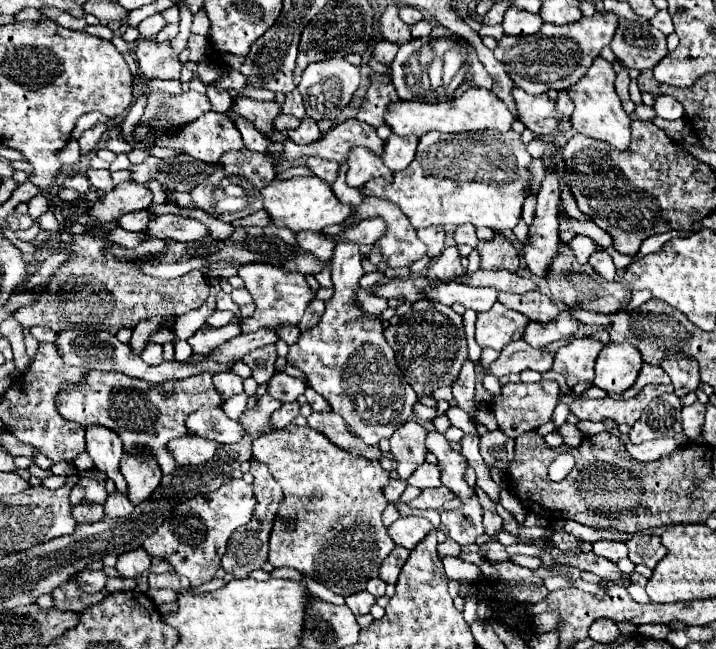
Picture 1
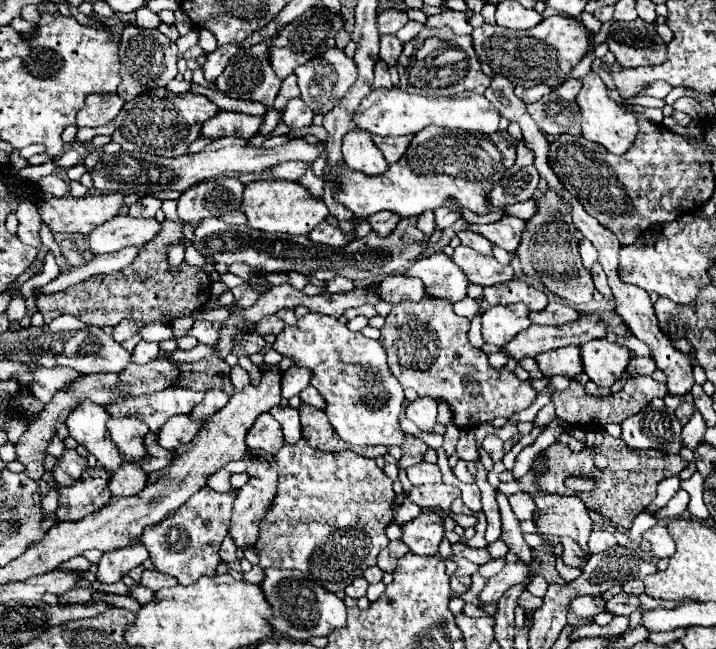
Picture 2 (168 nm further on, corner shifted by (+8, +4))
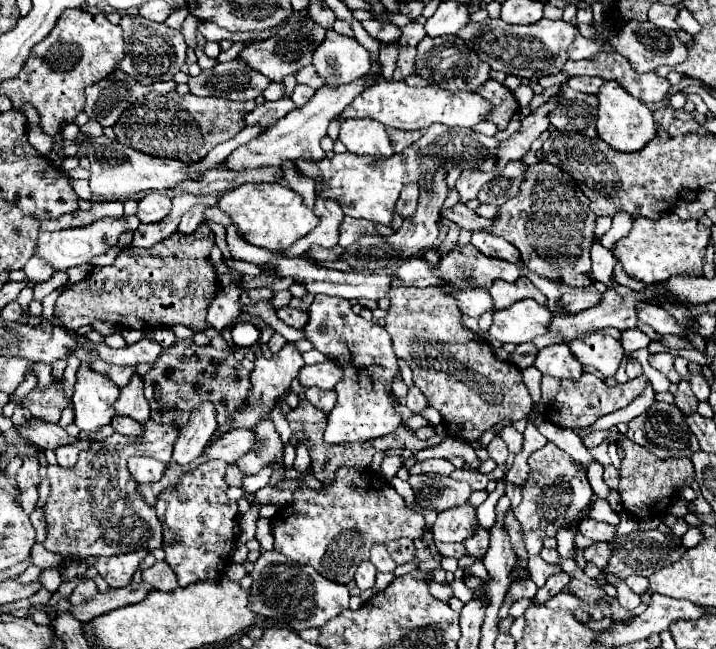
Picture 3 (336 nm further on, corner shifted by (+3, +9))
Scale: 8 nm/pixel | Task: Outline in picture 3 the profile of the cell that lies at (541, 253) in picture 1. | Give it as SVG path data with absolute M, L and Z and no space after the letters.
M457 203L455 207L441 211L441 217L453 221L455 225L459 225L461 229L467 229L467 231L487 231L487 229L493 225L493 219L477 217L477 215L475 215L471 209L467 209L463 203Z

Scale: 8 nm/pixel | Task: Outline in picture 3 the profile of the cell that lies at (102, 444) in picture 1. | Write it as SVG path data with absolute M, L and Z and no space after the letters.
M81 365L77 371L73 409L75 425L81 431L97 431L111 423L115 415L113 403L119 395L119 387L105 373L97 373L91 365Z

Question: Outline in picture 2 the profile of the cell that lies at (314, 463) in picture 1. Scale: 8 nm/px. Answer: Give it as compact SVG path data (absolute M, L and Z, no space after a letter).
M304 438L296 444L284 442L274 454L278 464L278 494L268 510L268 516L260 524L260 540L256 554L260 568L296 568L310 580L330 592L342 592L348 584L364 574L366 568L376 564L382 548L388 546L384 528L392 522L390 504L394 500L392 480L376 466L372 458L358 456L350 450L344 452L320 452L312 448Z

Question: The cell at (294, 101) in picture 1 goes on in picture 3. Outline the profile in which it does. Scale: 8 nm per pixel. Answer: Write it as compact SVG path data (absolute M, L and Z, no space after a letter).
M311 65L303 67L303 69L297 73L297 83L305 83L305 85L309 85L309 87L313 87L313 89L319 89L319 87L325 85L325 81L317 77L317 73L313 71Z

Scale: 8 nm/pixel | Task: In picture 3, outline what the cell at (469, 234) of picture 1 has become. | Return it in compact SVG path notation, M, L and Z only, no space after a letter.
M475 231L471 243L473 243L483 255L487 255L487 257L503 259L503 261L509 261L509 263L519 263L519 259L521 259L519 251L517 251L509 241L505 243L505 239L495 237L495 235L489 235L489 233L485 235L483 231Z

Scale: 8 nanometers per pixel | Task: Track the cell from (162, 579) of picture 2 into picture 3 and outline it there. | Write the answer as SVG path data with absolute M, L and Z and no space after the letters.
M157 561L153 567L143 571L143 581L151 583L155 589L161 591L173 591L177 589L177 577L173 575L173 569L165 561Z

